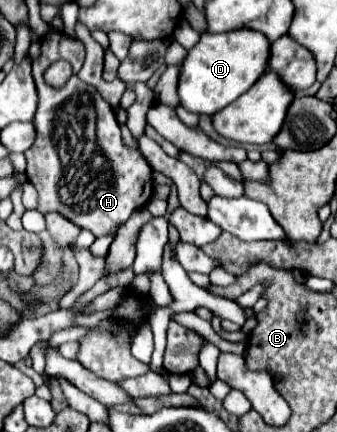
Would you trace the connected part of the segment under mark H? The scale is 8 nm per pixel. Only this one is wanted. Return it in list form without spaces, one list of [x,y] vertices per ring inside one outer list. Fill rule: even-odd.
[[[49,30],[41,38],[41,54],[33,60],[33,78],[39,92],[39,108],[35,114],[35,128],[37,140],[25,152],[27,156],[27,178],[39,192],[39,212],[59,212],[71,222],[81,228],[89,228],[97,238],[105,236],[113,226],[127,222],[133,212],[146,205],[153,195],[153,187],[148,183],[152,181],[153,170],[147,166],[147,160],[139,150],[131,150],[123,144],[119,124],[115,120],[113,108],[101,98],[101,94],[79,80],[77,72],[81,70],[85,60],[85,46],[81,40],[71,38],[63,32]],[[51,60],[67,60],[73,66],[73,74],[65,86],[53,88],[43,80],[43,72],[53,64]]]

